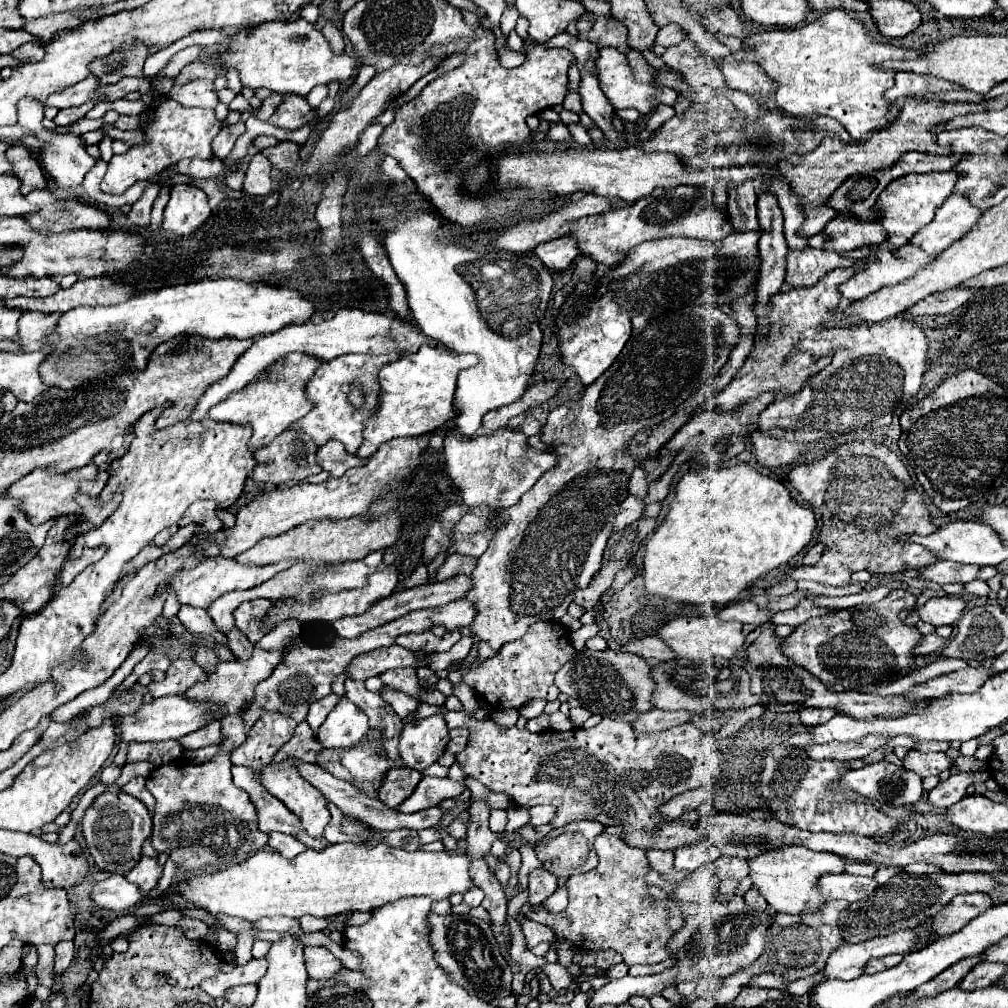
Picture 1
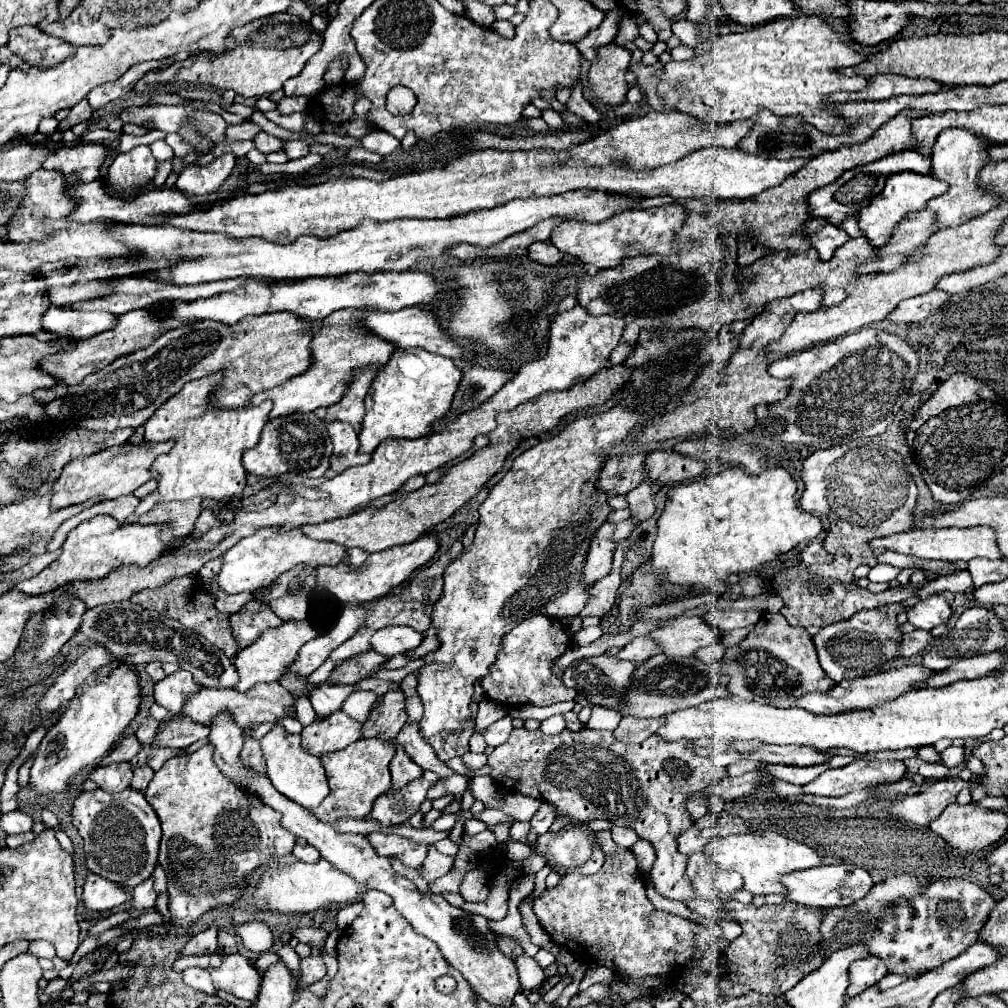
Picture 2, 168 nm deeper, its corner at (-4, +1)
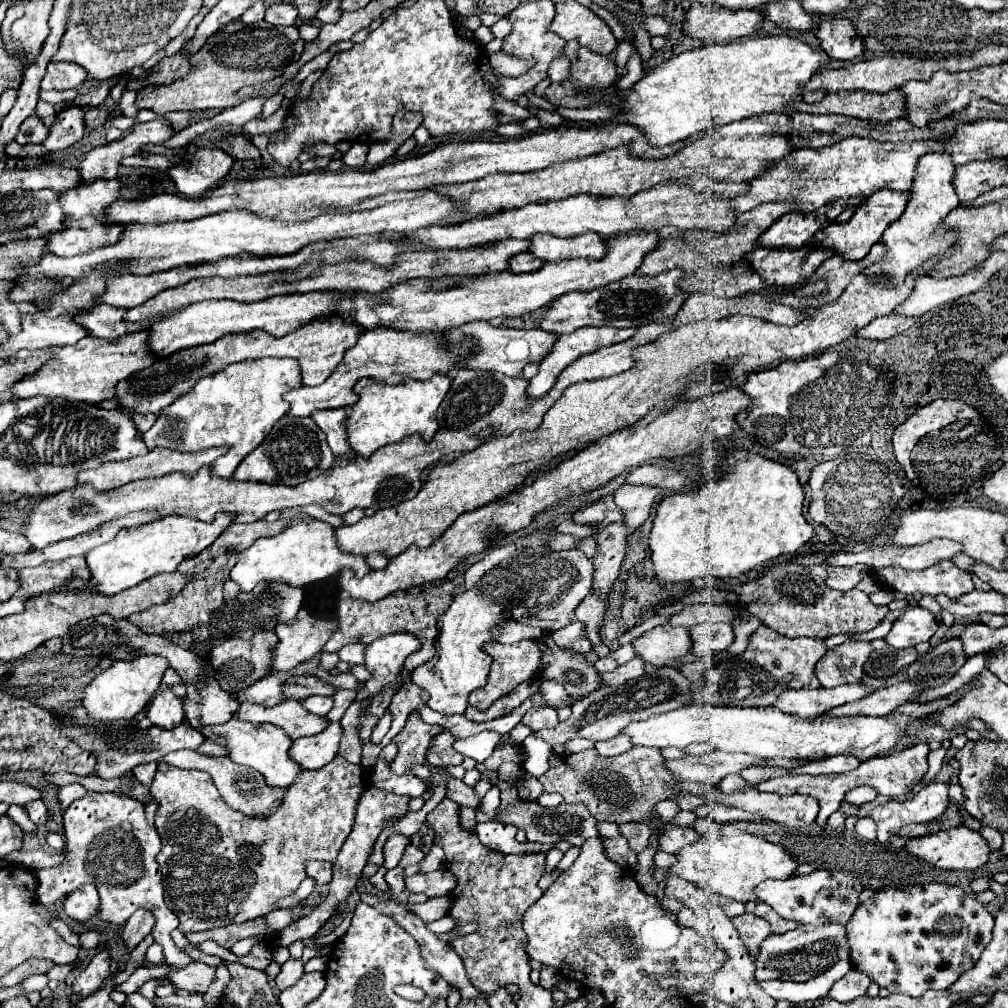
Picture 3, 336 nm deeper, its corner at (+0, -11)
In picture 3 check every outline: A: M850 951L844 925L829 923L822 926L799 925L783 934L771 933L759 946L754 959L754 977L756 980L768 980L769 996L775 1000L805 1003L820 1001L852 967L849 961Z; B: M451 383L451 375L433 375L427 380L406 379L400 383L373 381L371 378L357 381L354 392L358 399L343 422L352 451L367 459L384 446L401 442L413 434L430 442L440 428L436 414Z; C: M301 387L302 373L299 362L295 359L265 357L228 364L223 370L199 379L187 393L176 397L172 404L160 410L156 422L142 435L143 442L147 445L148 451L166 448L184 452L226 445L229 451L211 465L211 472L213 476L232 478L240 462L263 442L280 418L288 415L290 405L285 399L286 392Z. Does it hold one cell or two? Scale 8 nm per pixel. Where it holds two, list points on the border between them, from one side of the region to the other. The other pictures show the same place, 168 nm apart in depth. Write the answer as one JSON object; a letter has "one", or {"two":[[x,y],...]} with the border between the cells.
{"A":{"two":[[847,959],[840,959],[828,969],[804,981],[791,981],[789,979],[768,980]]},"B":"one","C":"one"}

